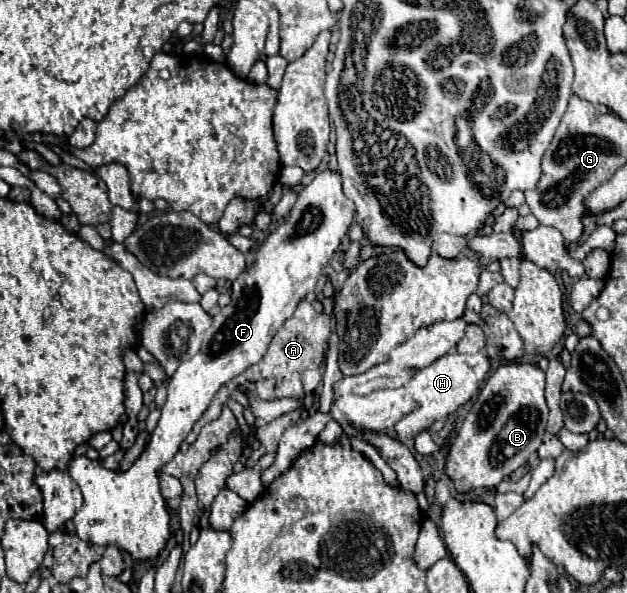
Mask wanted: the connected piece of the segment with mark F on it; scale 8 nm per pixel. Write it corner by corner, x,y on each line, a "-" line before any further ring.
329,169
317,173
315,179
299,193
299,199
295,201
289,217
281,225
277,225
277,229
273,233
269,233
267,239
261,243
253,265
249,269
245,269
233,281
231,303
225,305
221,309
221,313
217,313
213,317
211,327
205,331
199,353
195,357
191,357
189,361
181,363
179,369
175,371
175,375
171,377
171,381
167,385
167,403
161,409
157,429
155,429
149,445
141,453
141,457
131,465
131,469
125,473
109,471
99,461
91,461
85,455
75,457
69,463
69,475
83,493
83,507
73,517
75,533
79,539
95,543
95,545
117,545
117,547
125,549
135,561
145,561
145,559
161,553
161,549
169,541
169,511
167,511
165,499
161,497
161,491
159,491
159,479
157,479
159,467
163,467
169,459
173,459
173,455
179,451
179,445
183,443
183,439
189,435
193,425
201,419
201,415
211,405
215,393
227,381
241,375
247,367
251,367
263,359
277,329
285,323
285,319
289,319
293,315
299,301
305,299
315,289
315,283
323,271
323,267
329,263
335,249
341,245
341,239
347,235
349,225
353,223
353,213
355,213
355,205
351,199
345,197
345,193
341,189
339,173
329,171

